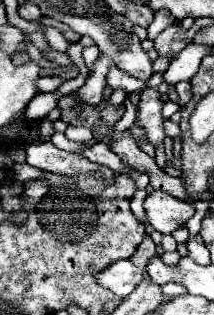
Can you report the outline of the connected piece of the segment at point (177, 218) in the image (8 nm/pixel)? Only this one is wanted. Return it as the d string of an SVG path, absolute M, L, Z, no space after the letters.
M151 192L145 198L145 216L147 222L161 234L173 234L195 214L195 206L179 202L177 198L165 192Z

